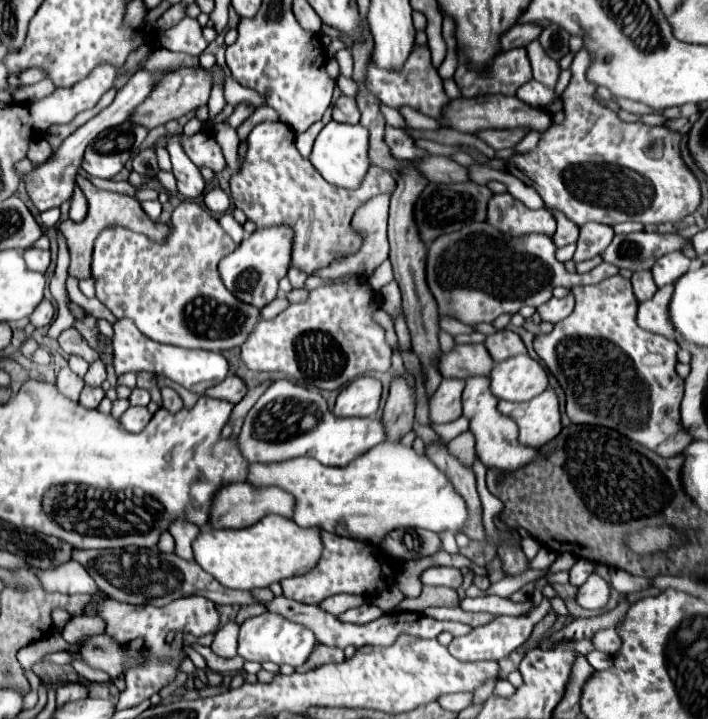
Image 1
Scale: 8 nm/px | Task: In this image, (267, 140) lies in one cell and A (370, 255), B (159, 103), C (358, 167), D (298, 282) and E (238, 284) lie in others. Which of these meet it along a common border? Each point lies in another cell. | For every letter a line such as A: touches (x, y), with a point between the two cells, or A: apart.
A: touches (360, 206)
B: apart
C: touches (334, 184)
D: touches (300, 270)
E: touches (292, 236)

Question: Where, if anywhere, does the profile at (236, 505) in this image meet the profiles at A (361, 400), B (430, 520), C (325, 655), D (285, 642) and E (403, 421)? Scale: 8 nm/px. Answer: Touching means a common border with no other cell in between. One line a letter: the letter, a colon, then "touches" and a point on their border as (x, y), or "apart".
A: apart
B: touches (276, 486)
C: apart
D: apart
E: apart

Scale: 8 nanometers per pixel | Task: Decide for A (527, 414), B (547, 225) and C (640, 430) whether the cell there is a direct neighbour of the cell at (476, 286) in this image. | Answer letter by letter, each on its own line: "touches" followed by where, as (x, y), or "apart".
A: apart
B: touches (516, 235)
C: touches (596, 282)

